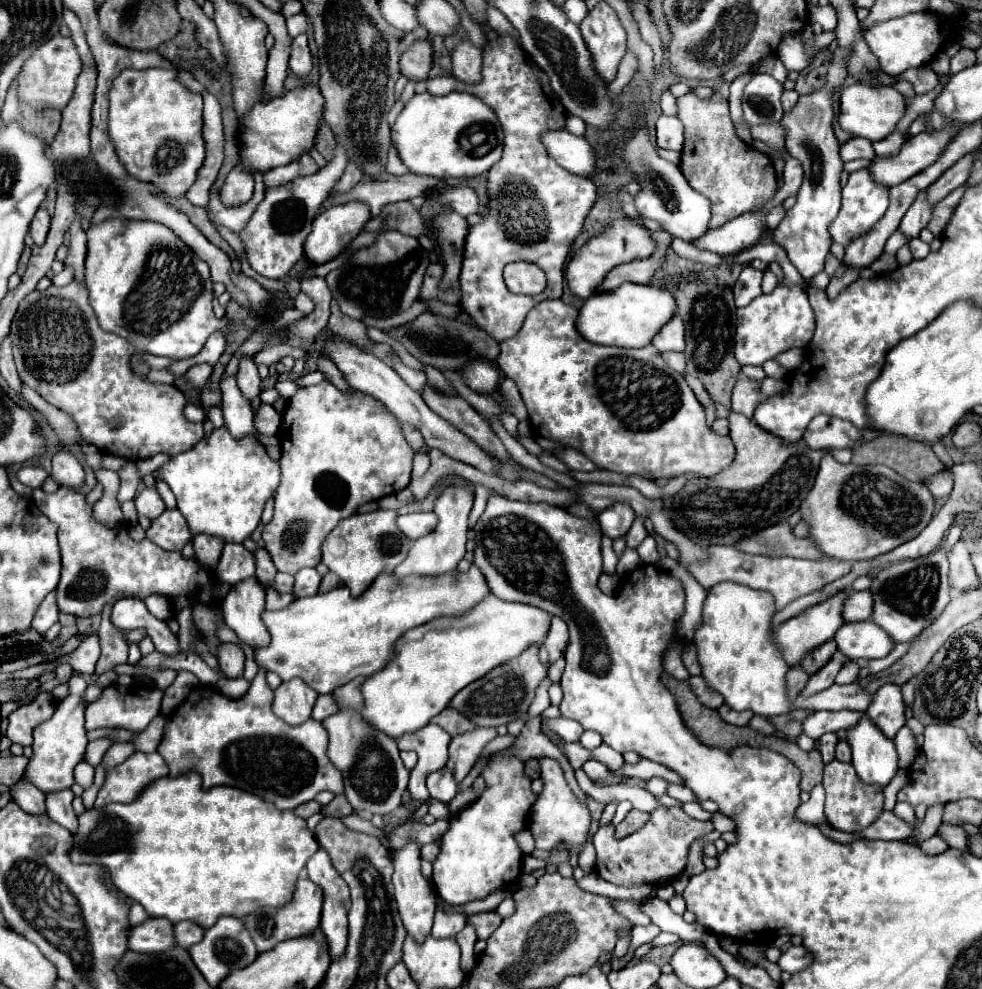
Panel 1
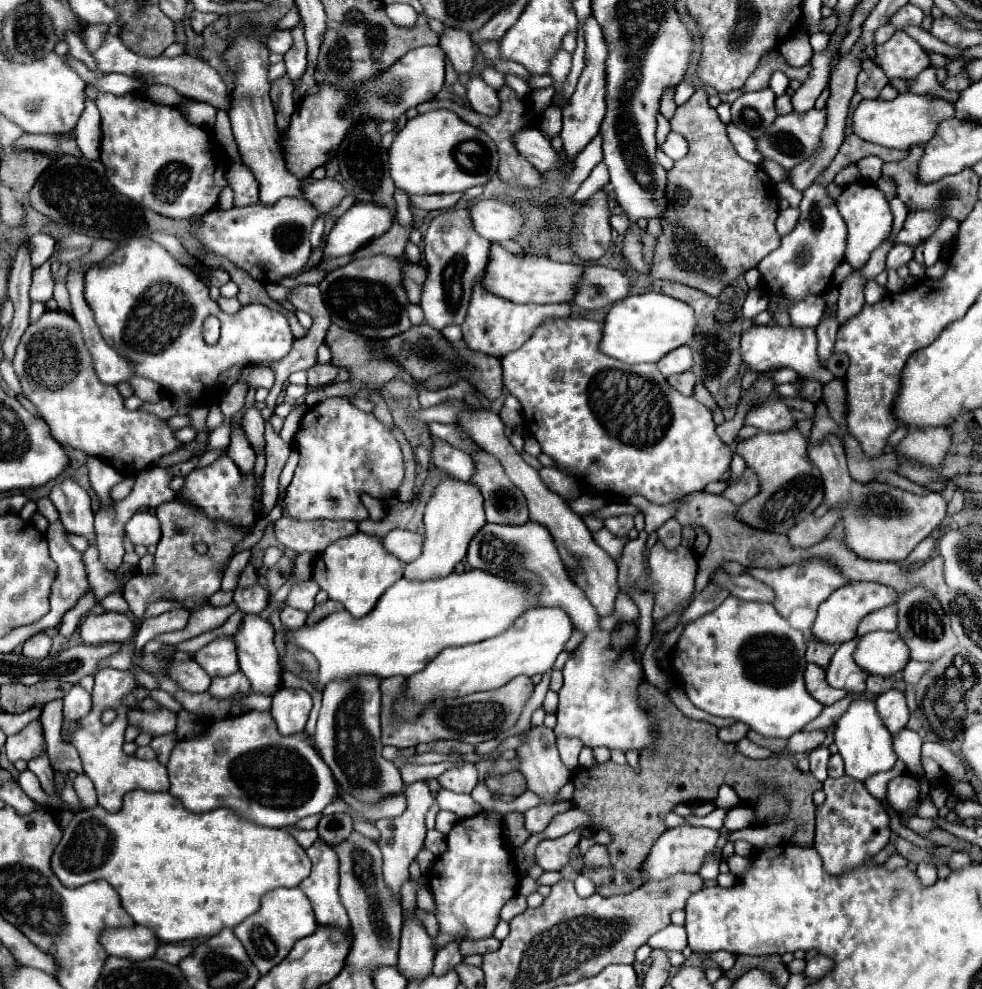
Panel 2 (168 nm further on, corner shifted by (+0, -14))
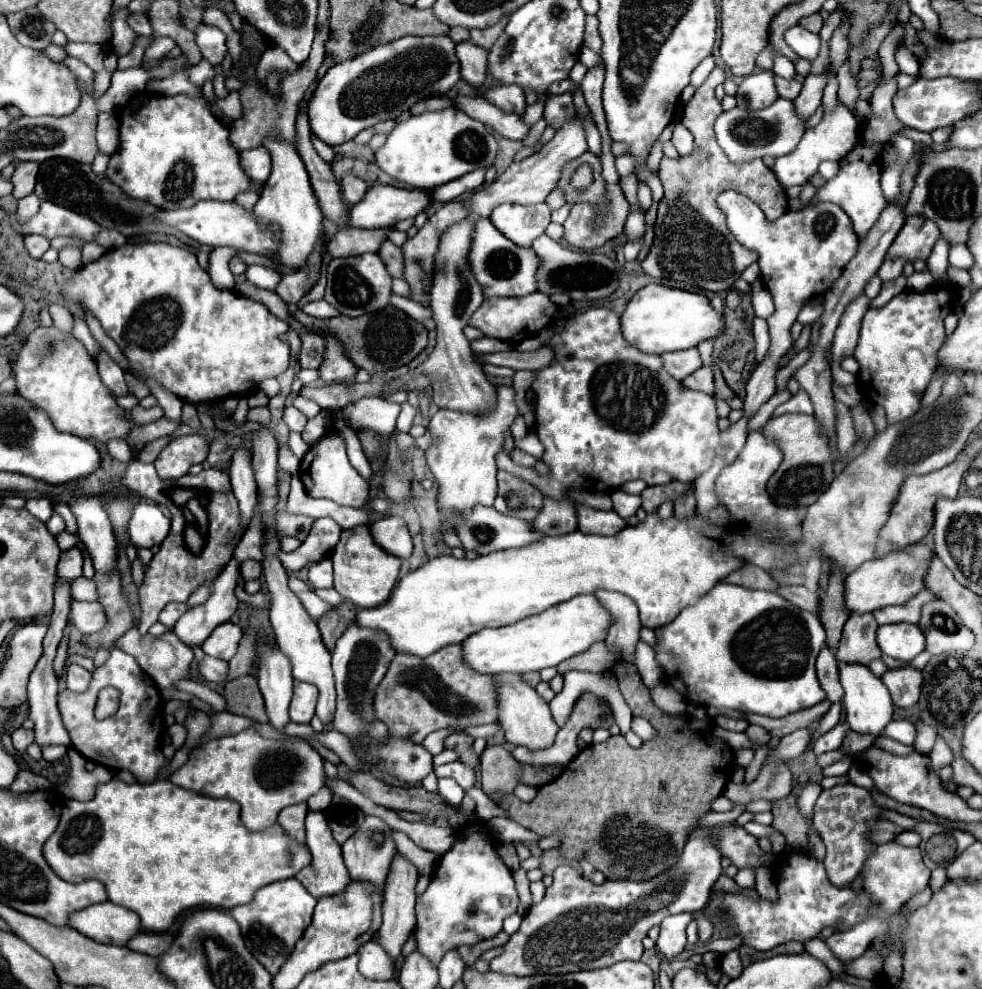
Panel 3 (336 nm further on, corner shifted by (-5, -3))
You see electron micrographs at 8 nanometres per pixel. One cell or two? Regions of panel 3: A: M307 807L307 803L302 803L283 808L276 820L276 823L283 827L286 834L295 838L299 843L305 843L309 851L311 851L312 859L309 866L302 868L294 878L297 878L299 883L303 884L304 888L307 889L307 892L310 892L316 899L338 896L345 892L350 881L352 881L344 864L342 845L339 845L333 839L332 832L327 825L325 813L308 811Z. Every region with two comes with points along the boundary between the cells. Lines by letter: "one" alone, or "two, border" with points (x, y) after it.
A: two, border (308, 811), (304, 820), (305, 842)

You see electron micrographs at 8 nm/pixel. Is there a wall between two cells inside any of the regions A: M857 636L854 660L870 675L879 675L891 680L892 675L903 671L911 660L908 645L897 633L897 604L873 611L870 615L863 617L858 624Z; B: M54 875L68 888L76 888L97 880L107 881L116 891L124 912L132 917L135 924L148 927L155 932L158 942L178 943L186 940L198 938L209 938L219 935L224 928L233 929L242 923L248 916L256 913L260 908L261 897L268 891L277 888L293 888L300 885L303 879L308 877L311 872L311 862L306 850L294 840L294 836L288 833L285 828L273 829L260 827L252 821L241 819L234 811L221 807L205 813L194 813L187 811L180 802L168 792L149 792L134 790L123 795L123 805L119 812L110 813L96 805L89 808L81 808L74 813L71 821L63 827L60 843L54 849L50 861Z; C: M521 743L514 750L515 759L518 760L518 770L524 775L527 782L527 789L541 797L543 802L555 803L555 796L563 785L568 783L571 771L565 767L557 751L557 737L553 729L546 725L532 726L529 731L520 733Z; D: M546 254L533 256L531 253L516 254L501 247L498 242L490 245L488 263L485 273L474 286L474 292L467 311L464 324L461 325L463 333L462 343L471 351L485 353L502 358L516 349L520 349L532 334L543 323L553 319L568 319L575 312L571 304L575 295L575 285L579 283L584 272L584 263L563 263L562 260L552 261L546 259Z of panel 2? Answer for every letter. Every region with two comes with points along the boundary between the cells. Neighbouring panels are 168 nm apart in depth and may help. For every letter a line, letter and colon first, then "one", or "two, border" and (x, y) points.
A: two, border (896, 631), (874, 630), (858, 637)
B: one
C: one
D: two, border (480, 279), (487, 290), (517, 303), (570, 303)

